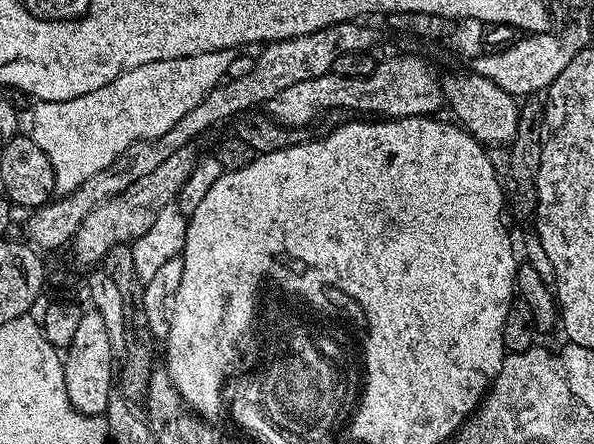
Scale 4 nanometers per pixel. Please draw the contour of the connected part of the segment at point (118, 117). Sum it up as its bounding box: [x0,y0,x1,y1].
[30,49,234,195]

